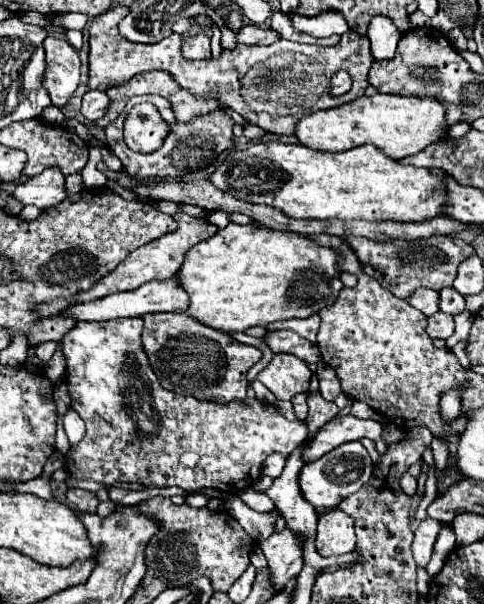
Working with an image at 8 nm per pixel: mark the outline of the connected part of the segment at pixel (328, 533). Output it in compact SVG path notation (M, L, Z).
M340 509L324 511L318 517L318 535L316 535L316 549L322 557L344 555L354 551L356 535L354 535L354 521Z

